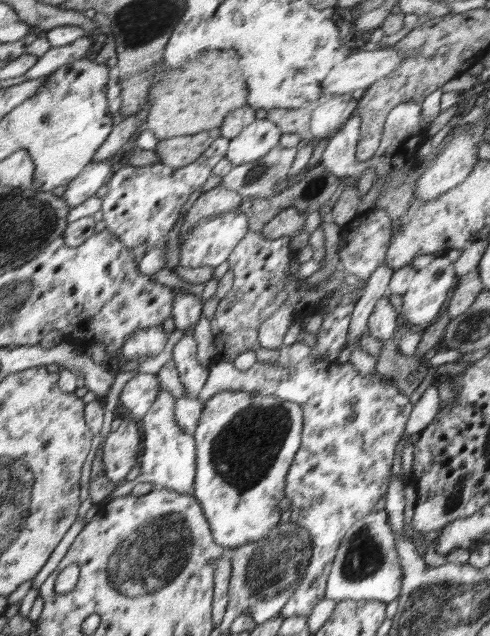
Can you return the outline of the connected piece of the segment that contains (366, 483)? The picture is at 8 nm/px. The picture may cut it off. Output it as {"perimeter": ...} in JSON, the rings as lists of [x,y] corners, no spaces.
{"perimeter":[[[315,353],[304,358],[295,366],[284,368],[271,362],[256,361],[251,368],[241,372],[228,361],[221,361],[209,368],[208,380],[198,395],[198,400],[205,402],[223,390],[257,390],[261,394],[271,394],[281,398],[284,402],[291,401],[303,406],[305,425],[303,426],[303,450],[299,451],[299,458],[295,459],[295,466],[291,466],[287,477],[286,496],[291,501],[290,522],[298,523],[306,531],[310,531],[314,539],[314,556],[307,565],[303,584],[295,590],[291,600],[282,610],[281,618],[294,616],[308,616],[317,606],[317,602],[326,596],[325,584],[329,580],[334,558],[338,554],[339,545],[343,537],[359,518],[370,513],[375,504],[385,496],[389,489],[389,476],[393,454],[405,422],[411,413],[411,402],[400,389],[389,380],[381,378],[376,373],[363,376],[350,363],[337,364],[329,362],[327,357],[318,357]]]}

